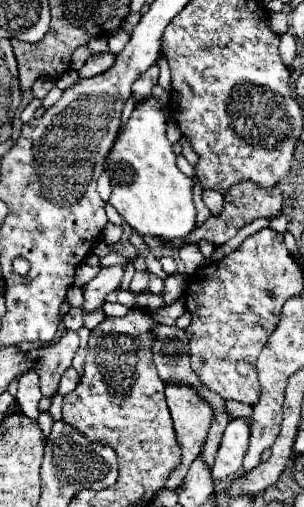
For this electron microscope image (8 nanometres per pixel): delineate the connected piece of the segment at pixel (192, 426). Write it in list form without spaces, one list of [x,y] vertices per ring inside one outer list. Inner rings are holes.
[[[167,383],[167,387],[165,387],[165,397],[167,397],[167,405],[169,405],[169,411],[171,411],[171,417],[173,417],[177,441],[179,441],[179,445],[181,445],[181,449],[183,449],[183,461],[181,461],[181,465],[169,475],[169,479],[167,479],[167,483],[165,483],[165,489],[175,491],[175,489],[183,483],[183,479],[185,479],[185,475],[187,475],[191,463],[193,463],[193,461],[199,457],[199,453],[203,451],[203,445],[205,445],[205,441],[207,441],[207,433],[209,433],[209,427],[211,427],[211,419],[213,419],[213,409],[211,409],[211,405],[209,405],[195,389],[191,389],[189,385]]]

